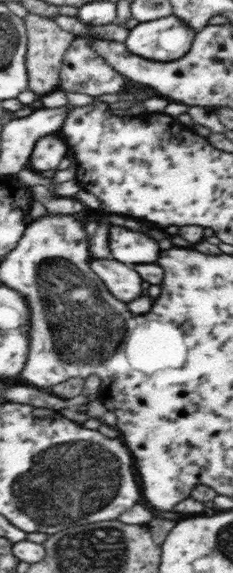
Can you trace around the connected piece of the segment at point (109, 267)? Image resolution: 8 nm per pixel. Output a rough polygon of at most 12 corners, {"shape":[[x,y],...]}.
{"shape":[[93,259],[93,273],[125,303],[141,295],[123,263]]}

